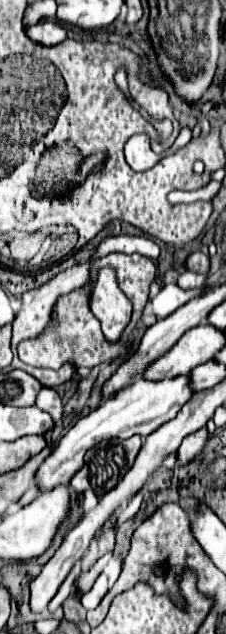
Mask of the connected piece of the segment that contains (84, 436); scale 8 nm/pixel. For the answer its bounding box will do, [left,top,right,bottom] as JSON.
[35,375,193,491]

